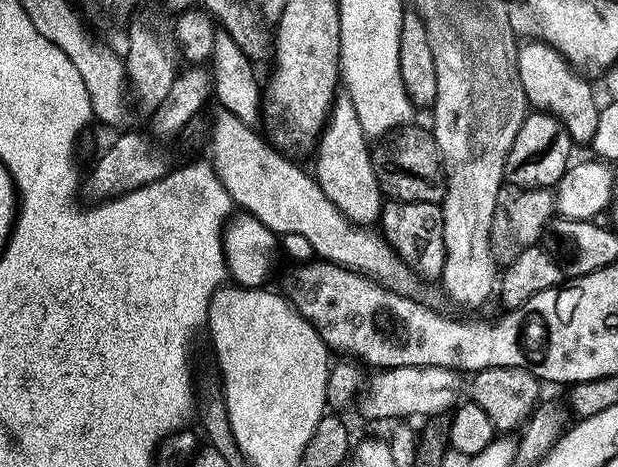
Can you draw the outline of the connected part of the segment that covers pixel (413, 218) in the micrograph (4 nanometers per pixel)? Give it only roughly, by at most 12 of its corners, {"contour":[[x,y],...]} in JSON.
{"contour":[[389,199],[379,231],[422,280],[445,260],[440,203]]}

